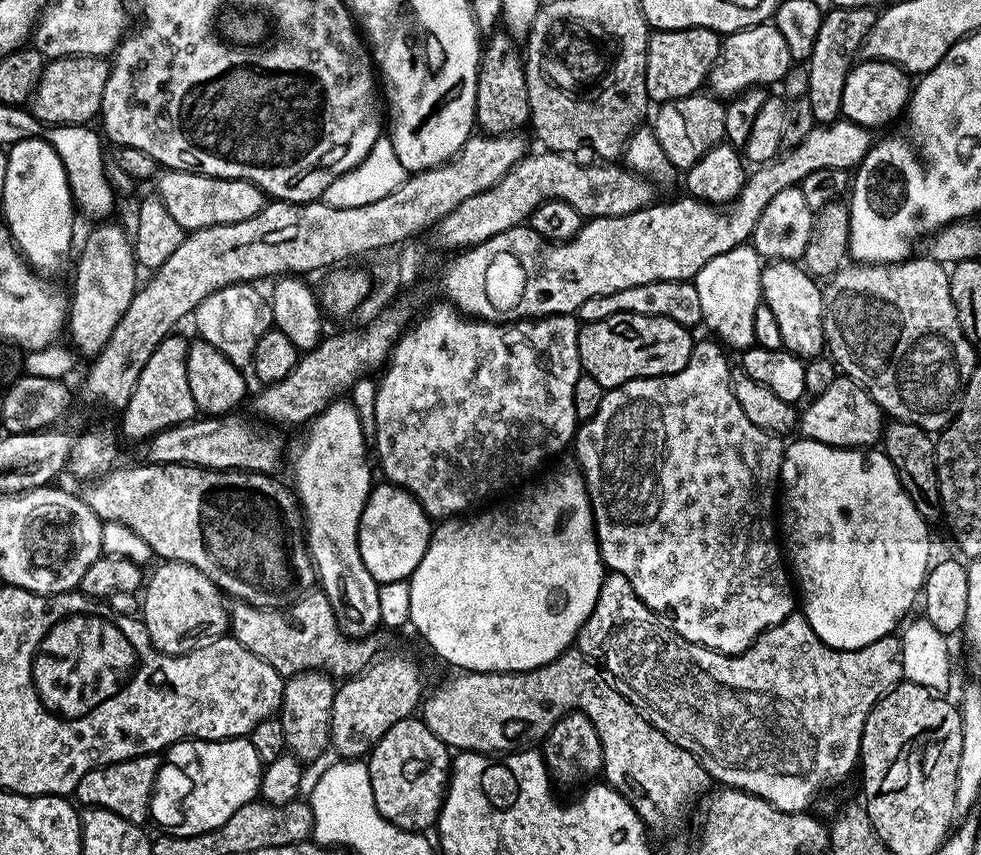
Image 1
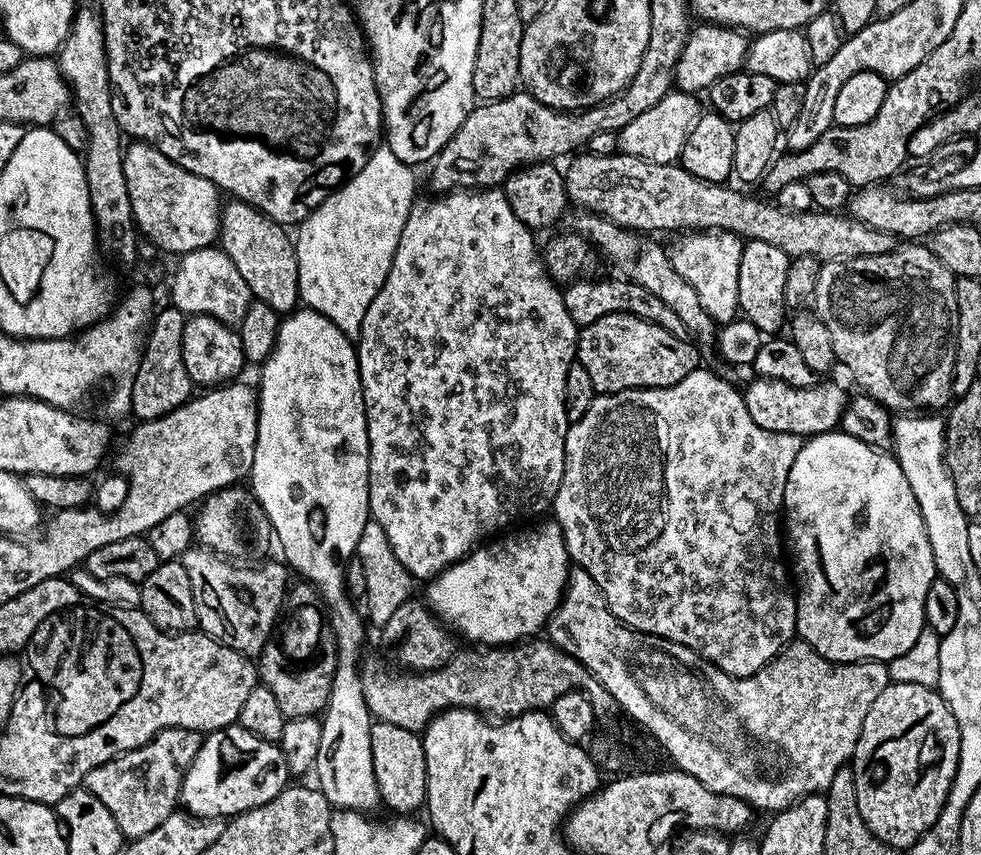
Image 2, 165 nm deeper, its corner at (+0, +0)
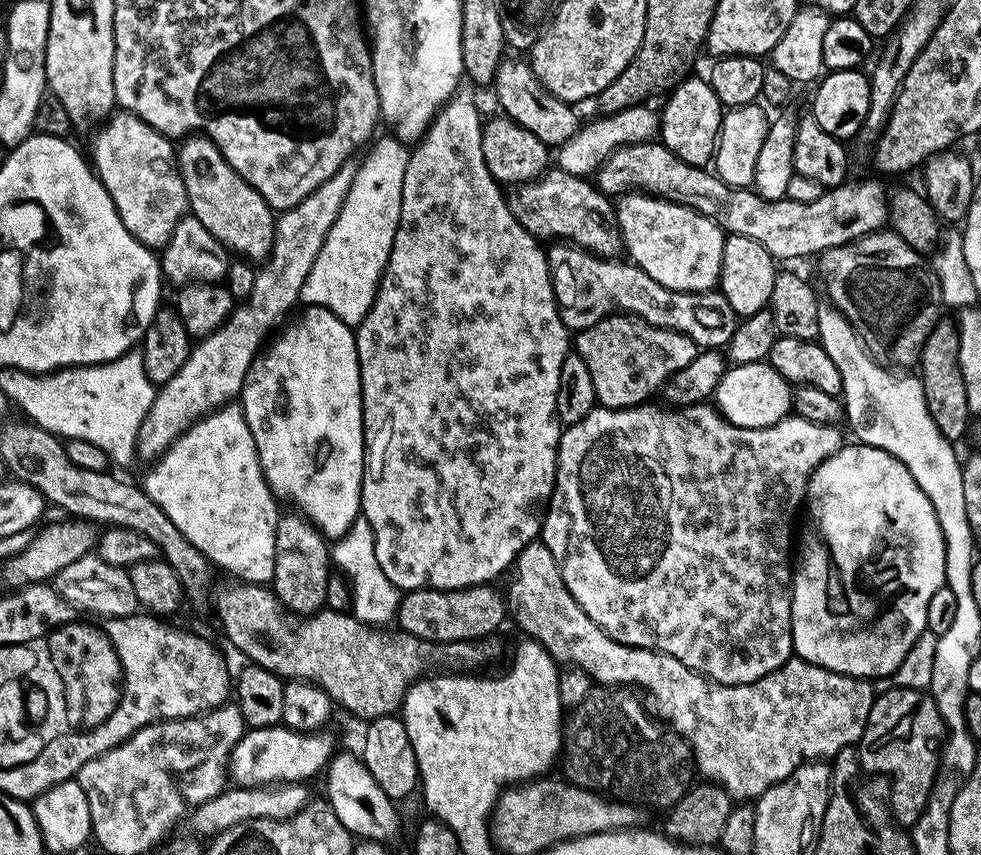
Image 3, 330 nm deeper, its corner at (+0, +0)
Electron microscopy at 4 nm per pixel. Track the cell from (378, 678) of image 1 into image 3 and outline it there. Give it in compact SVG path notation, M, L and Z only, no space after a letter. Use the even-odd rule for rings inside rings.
M491 583L475 584L469 588L414 588L405 591L400 597L400 607L396 610L394 617L399 631L409 632L423 640L430 640L442 644L458 642L459 640L482 640L496 634L503 622L506 620L506 600L492 589Z

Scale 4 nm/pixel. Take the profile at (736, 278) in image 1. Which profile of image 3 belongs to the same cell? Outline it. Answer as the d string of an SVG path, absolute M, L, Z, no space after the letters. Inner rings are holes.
M643 190L625 191L615 201L614 215L627 259L650 274L654 282L683 292L710 292L719 285L726 233L715 220Z

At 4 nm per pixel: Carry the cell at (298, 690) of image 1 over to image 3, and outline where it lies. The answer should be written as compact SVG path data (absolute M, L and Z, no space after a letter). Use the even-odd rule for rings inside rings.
M281 511L274 530L274 574L271 589L289 612L310 616L321 611L328 600L330 544L326 537L299 512Z

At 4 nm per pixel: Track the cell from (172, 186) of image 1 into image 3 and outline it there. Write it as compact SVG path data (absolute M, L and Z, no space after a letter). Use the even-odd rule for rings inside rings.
M123 110L107 117L97 128L100 129L92 140L90 160L122 218L122 226L126 226L126 230L130 230L130 234L146 247L153 250L163 249L176 223L188 212L186 186L180 177L178 152L173 141L132 113Z

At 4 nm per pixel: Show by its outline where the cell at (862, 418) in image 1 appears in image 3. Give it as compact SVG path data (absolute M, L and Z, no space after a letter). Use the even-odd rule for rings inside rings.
M765 361L732 364L717 384L714 407L724 419L739 428L765 428L774 426L793 411L794 388L774 366Z

